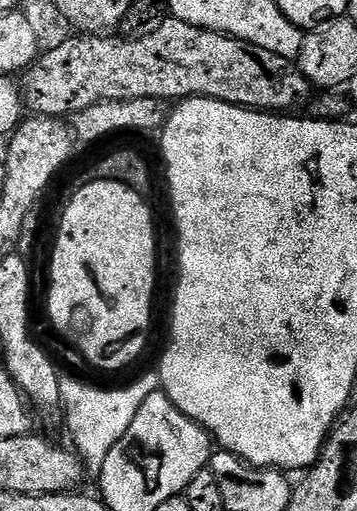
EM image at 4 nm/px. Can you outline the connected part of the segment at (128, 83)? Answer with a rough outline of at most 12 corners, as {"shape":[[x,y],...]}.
{"shape":[[171,16],[90,34],[22,74],[27,113],[213,98],[288,112],[293,59]]}

